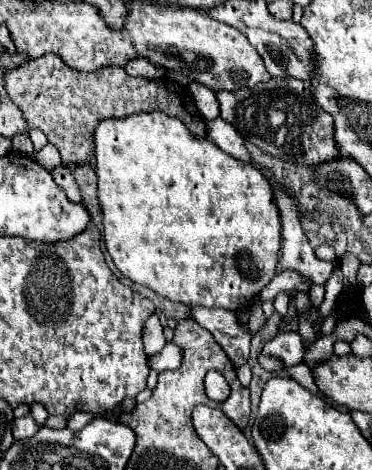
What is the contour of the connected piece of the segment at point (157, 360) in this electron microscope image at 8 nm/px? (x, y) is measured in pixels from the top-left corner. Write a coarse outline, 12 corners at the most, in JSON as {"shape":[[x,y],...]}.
{"shape":[[173,341],[151,359],[155,371],[181,367],[183,351]]}

